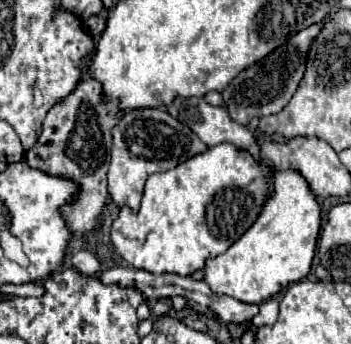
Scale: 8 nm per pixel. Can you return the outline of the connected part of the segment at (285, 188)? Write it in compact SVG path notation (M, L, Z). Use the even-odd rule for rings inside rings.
M274 171L274 195L266 201L256 223L234 243L226 253L206 259L204 265L204 281L216 295L228 295L244 303L262 303L274 295L278 295L290 283L304 279L310 271L316 239L320 231L320 205L312 195L308 183L296 171Z

